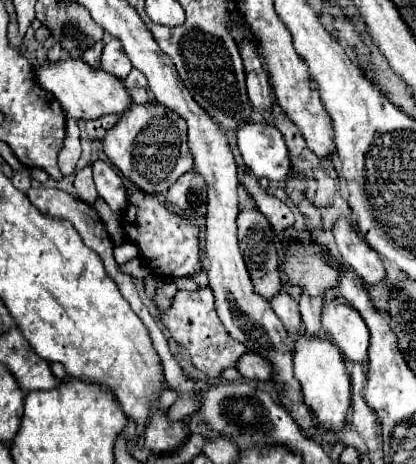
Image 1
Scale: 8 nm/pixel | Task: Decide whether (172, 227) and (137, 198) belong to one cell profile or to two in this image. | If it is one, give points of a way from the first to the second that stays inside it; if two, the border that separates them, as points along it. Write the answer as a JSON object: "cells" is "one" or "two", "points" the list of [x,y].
{"cells":"one","points":[[158,208],[147,205]]}

